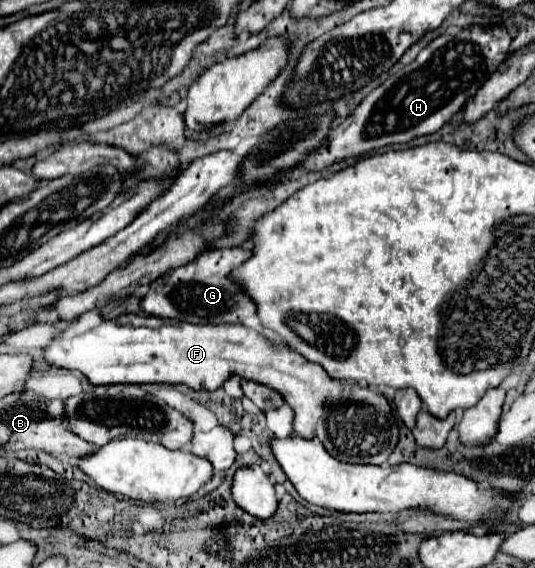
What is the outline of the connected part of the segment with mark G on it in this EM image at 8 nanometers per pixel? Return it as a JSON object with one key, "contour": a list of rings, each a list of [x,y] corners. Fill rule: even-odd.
{"contour":[[[210,249],[200,253],[190,263],[176,269],[176,287],[170,273],[150,283],[140,307],[146,315],[178,319],[186,323],[242,323],[256,313],[254,303],[242,293],[242,289],[228,279],[234,267],[240,267],[250,257],[250,251],[234,249]]]}

